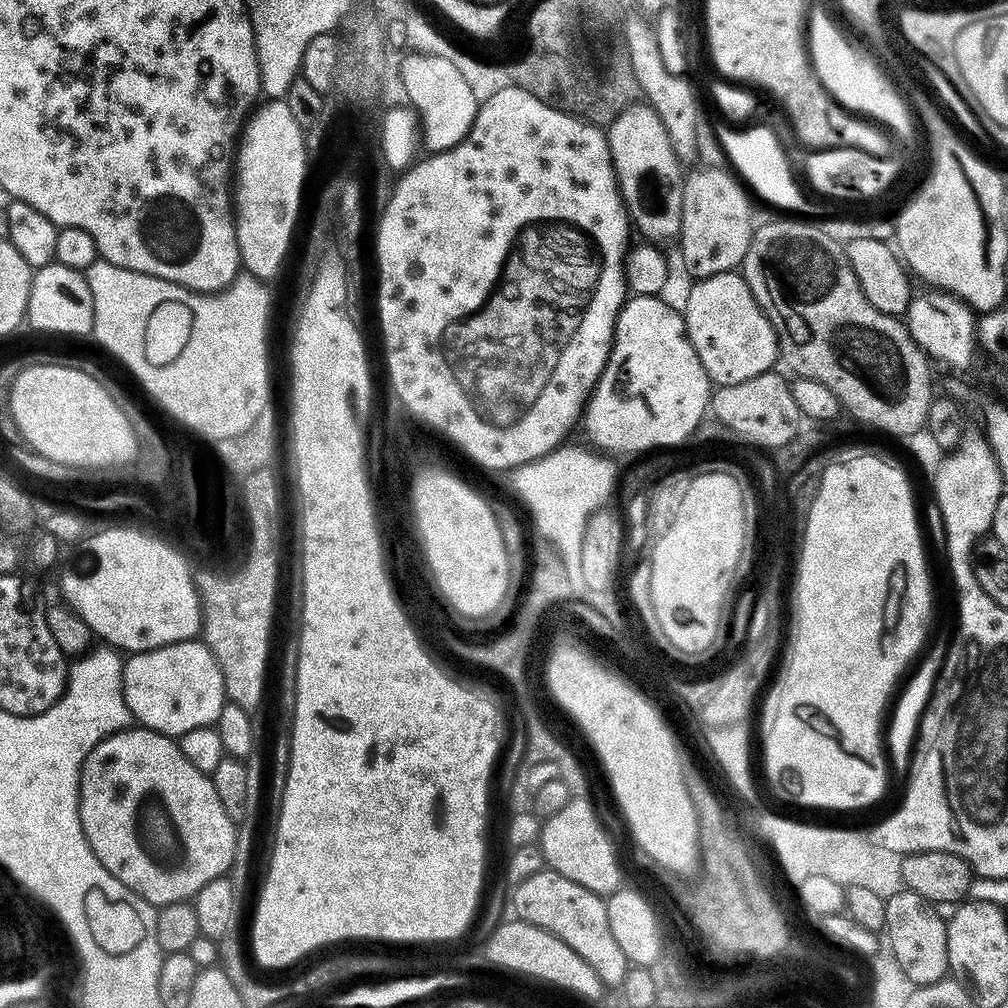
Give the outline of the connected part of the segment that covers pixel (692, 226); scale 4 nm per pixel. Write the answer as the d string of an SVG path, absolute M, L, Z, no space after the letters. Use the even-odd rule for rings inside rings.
M712 166L685 175L682 190L682 226L678 237L680 256L693 272L703 278L739 269L752 241L752 204L743 185L729 174Z

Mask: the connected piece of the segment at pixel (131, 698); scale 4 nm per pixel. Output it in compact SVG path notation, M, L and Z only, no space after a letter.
M199 639L129 655L124 663L123 696L133 719L141 727L173 738L189 730L215 725L228 702L221 668L208 645Z

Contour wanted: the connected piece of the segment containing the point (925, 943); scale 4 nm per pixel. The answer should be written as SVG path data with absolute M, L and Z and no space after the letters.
M901 888L890 898L885 899L885 928L890 932L896 965L912 983L913 987L928 986L947 977L948 967L948 928L935 905Z

